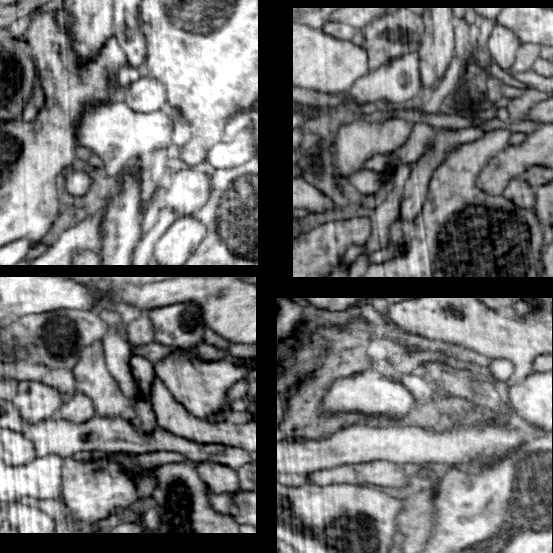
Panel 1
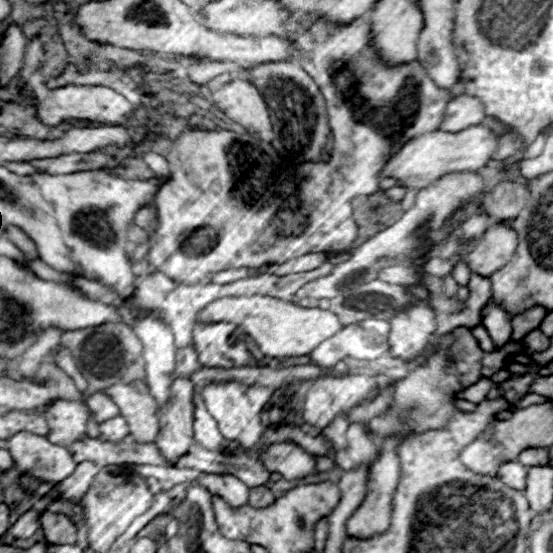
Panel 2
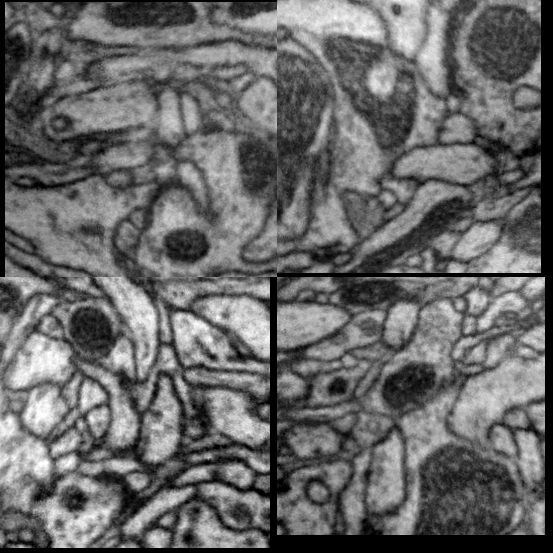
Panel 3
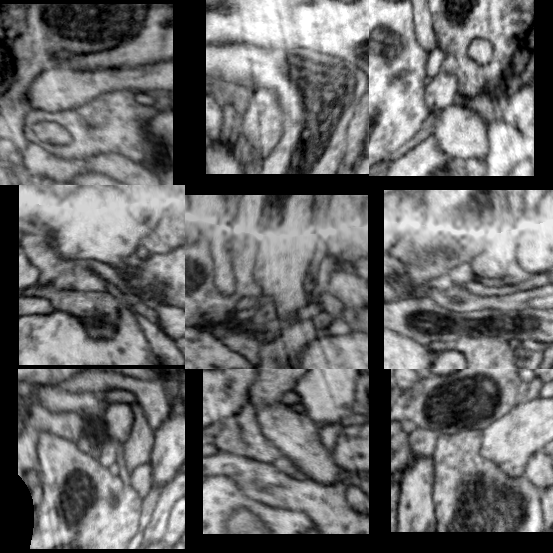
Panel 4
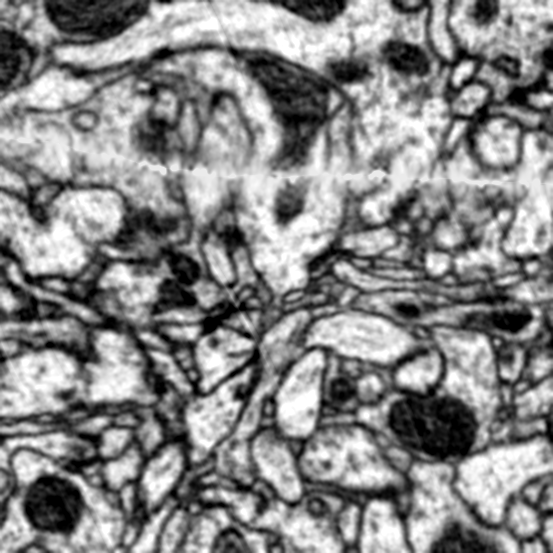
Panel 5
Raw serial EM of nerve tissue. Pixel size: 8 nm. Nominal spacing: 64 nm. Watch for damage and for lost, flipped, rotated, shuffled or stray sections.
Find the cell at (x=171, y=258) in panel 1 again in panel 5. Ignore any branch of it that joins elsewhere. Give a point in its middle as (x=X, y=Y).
(x=535, y=232)

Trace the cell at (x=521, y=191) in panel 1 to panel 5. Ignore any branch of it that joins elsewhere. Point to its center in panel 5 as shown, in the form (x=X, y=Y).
(x=524, y=522)

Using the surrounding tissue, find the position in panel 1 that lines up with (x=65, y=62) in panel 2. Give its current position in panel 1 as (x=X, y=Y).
(x=361, y=355)

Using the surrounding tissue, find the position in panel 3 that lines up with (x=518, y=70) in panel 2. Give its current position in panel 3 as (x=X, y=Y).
(x=505, y=99)

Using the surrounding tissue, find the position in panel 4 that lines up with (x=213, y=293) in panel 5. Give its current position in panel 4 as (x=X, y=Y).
(x=209, y=305)

